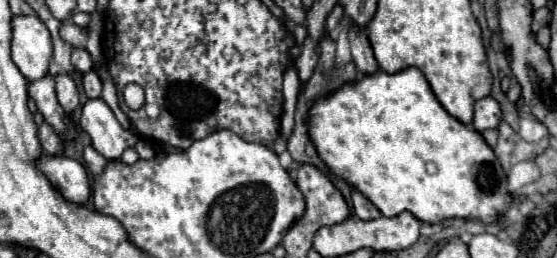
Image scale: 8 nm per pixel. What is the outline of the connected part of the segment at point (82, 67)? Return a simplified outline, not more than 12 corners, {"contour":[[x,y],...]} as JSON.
{"contour":[[81,47],[73,49],[71,63],[77,71],[93,69],[89,53]]}

